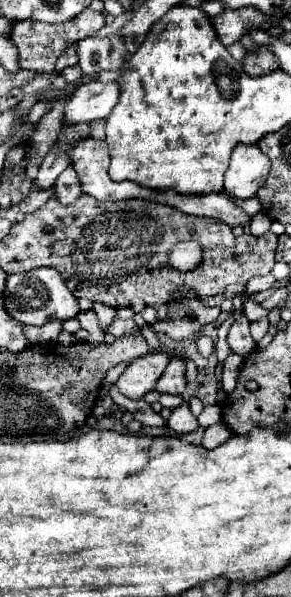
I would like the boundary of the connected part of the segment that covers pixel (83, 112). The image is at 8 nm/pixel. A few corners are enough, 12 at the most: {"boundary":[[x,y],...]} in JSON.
{"boundary":[[118,83],[78,85],[64,105],[64,125],[104,119]]}

